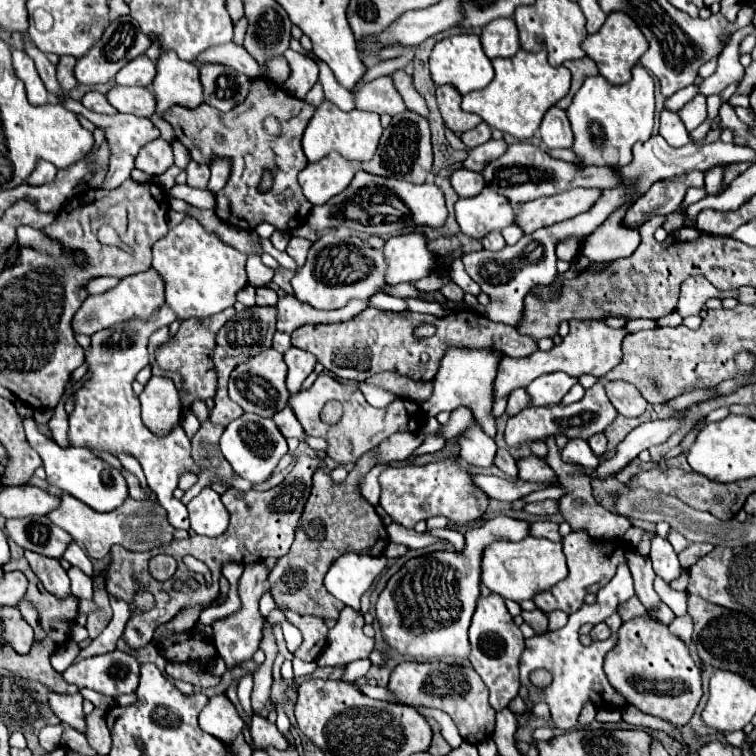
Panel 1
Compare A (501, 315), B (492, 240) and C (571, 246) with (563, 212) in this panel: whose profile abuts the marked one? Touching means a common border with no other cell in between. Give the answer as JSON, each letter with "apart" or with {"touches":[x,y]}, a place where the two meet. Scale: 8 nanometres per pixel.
{"A":{"touches":[567,218]},"B":"apart","C":"apart"}

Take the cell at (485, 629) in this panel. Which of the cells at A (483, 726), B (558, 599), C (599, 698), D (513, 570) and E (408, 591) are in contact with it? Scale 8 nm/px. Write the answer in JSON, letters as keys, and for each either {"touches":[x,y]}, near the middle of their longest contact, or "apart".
{"A":{"touches":[483,685]},"B":"apart","C":{"touches":[519,662]},"D":{"touches":[498,594]},"E":{"touches":[469,626]}}

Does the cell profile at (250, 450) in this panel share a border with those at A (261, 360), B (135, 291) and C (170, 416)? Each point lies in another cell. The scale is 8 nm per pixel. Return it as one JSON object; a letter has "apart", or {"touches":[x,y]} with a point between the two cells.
{"A":{"touches":[258,414]},"B":"apart","C":"apart"}

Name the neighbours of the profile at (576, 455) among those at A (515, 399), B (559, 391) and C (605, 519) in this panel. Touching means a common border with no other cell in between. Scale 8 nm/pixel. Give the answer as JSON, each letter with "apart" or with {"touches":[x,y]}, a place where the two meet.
{"A":"apart","B":"apart","C":{"touches":[570,462]}}

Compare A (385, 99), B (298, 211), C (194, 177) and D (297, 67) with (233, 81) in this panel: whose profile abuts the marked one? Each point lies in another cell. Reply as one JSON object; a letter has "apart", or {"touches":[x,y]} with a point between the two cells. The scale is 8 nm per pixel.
{"A":"apart","B":{"touches":[231,108]},"C":"apart","D":"apart"}

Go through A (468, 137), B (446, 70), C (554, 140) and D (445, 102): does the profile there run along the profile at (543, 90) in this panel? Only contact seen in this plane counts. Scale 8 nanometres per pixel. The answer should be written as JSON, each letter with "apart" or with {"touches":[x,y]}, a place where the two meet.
{"A":{"touches":[487,124]},"B":{"touches":[487,84]},"C":{"touches":[542,118]},"D":{"touches":[468,111]}}

